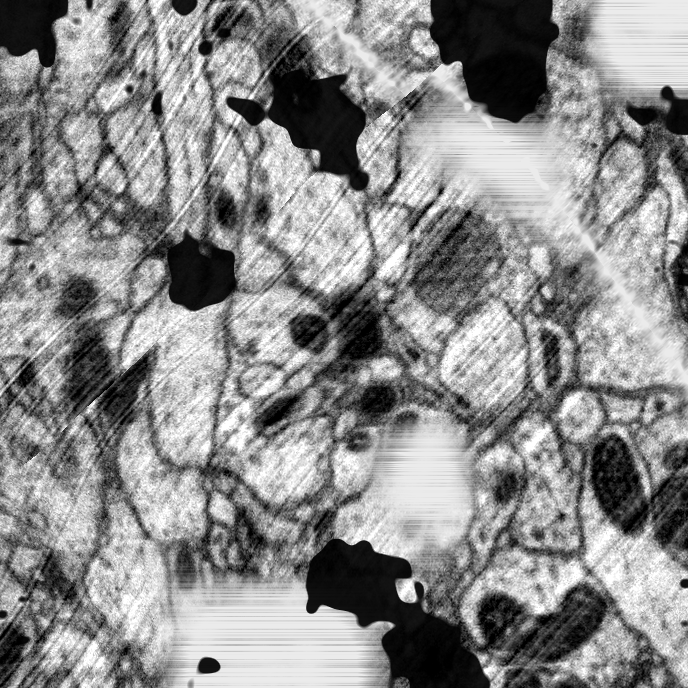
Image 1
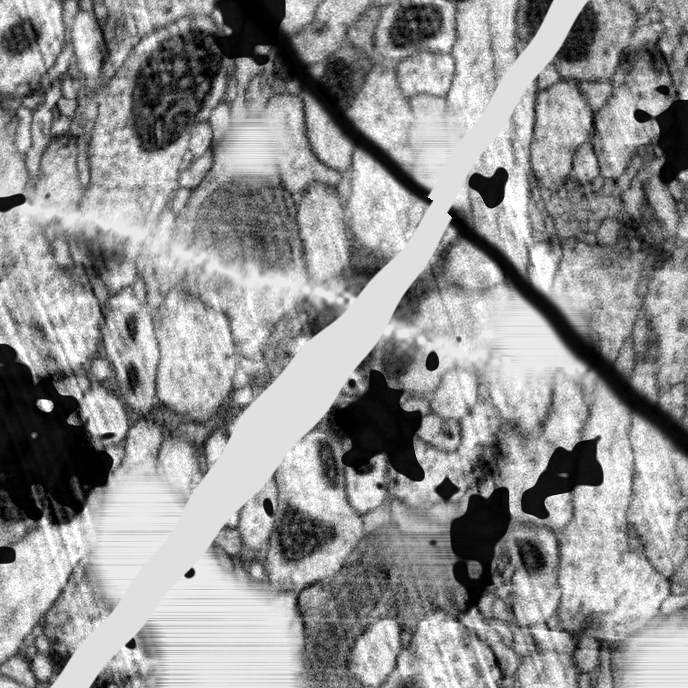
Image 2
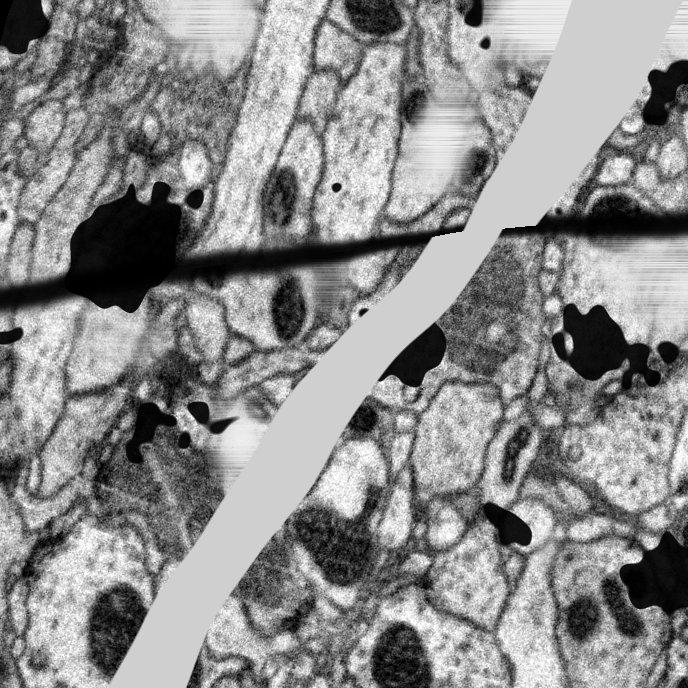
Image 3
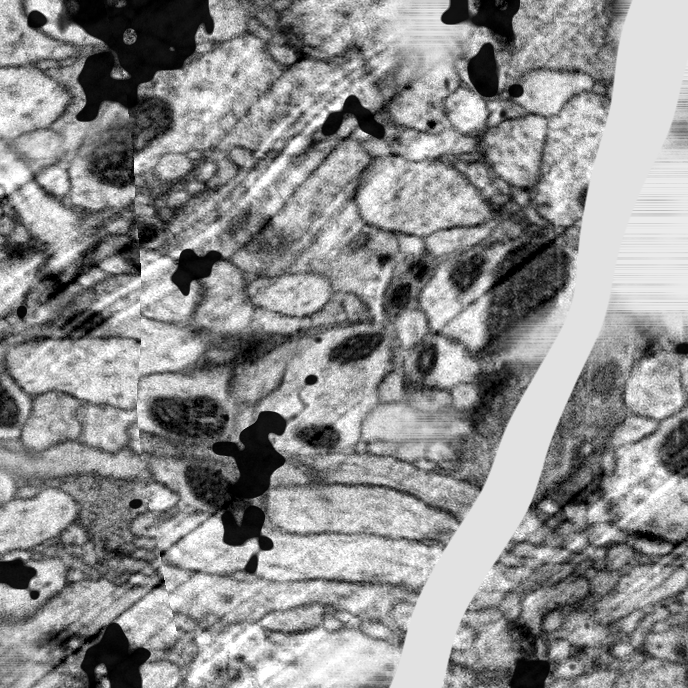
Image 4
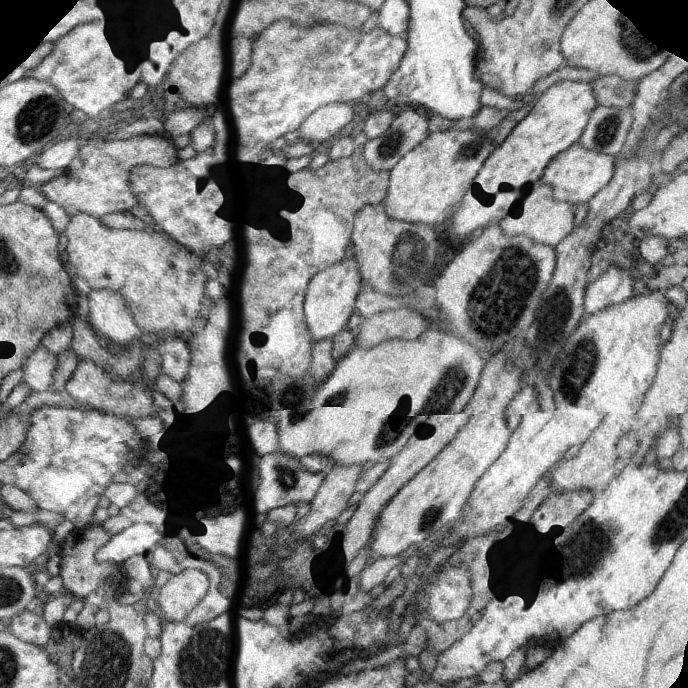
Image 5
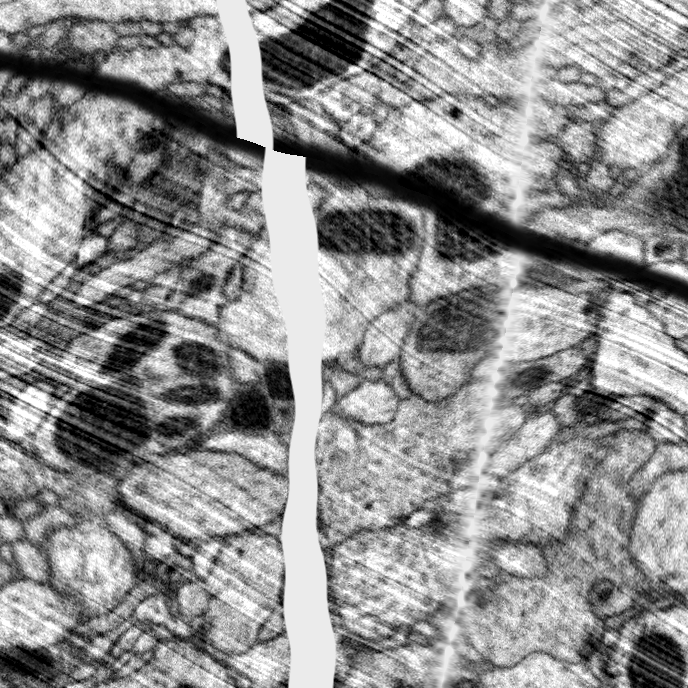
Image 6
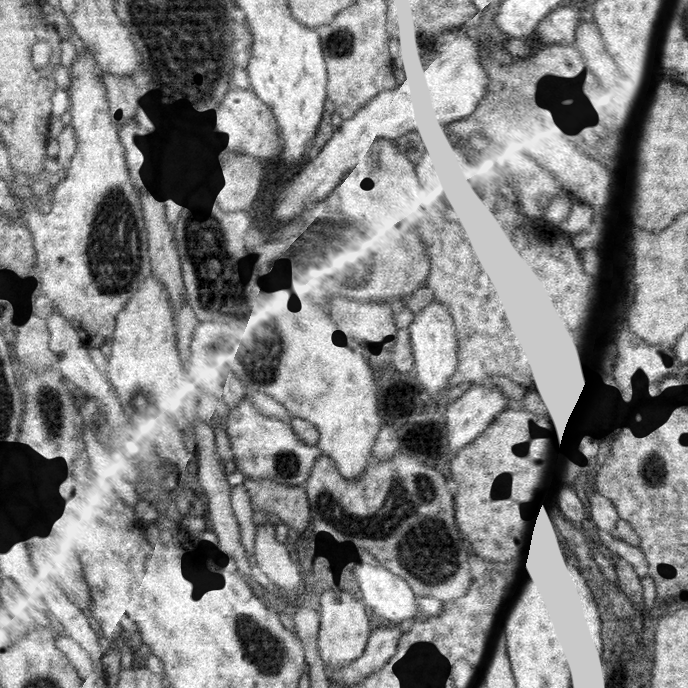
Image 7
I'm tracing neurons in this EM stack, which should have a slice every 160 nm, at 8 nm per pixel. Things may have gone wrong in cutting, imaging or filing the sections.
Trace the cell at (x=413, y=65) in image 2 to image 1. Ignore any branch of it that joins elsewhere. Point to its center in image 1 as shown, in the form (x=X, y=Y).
(x=237, y=61)

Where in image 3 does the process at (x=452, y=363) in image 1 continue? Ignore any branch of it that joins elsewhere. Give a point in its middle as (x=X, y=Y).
(x=452, y=440)

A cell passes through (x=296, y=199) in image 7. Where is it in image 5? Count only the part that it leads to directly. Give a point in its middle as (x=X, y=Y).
(x=436, y=73)

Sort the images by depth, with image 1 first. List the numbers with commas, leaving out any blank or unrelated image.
1, 2, 3, 4, 5, 6, 7

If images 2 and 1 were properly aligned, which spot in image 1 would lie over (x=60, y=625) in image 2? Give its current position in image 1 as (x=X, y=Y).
(x=622, y=646)

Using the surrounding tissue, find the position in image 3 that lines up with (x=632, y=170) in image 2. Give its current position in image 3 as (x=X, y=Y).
(x=158, y=57)

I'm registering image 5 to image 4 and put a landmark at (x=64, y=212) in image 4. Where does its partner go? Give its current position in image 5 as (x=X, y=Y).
(x=423, y=49)

